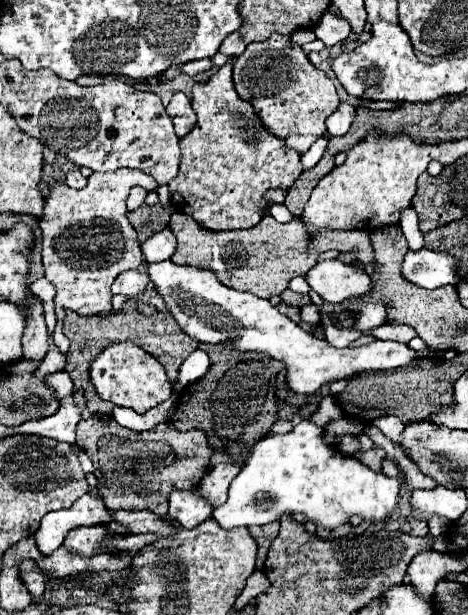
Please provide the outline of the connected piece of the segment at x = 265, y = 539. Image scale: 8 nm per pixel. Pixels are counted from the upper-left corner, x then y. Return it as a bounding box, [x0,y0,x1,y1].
[248,522,280,570]

